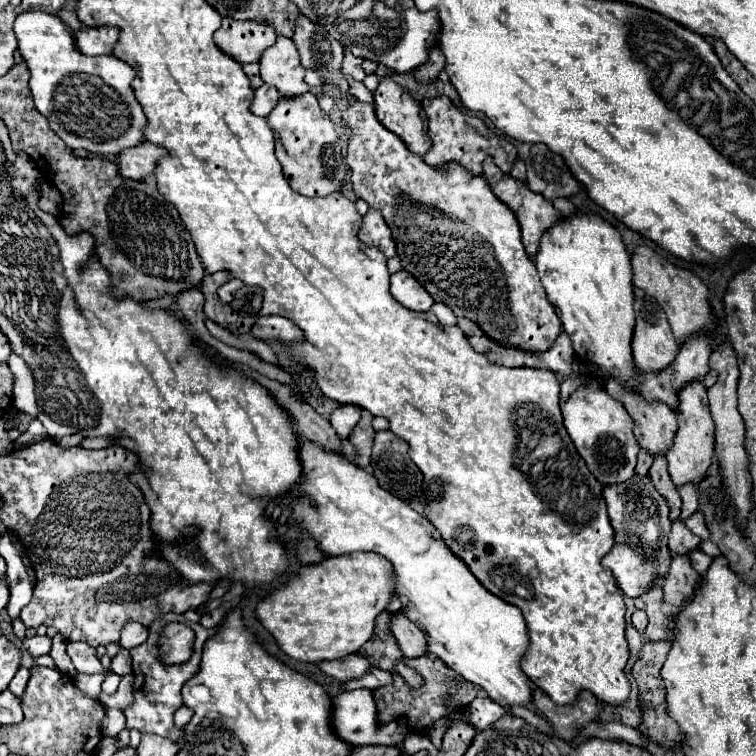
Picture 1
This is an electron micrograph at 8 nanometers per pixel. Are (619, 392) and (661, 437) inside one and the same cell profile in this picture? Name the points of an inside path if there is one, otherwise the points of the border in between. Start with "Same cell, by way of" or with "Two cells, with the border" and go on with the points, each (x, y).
Same cell, by way of (659, 438)

